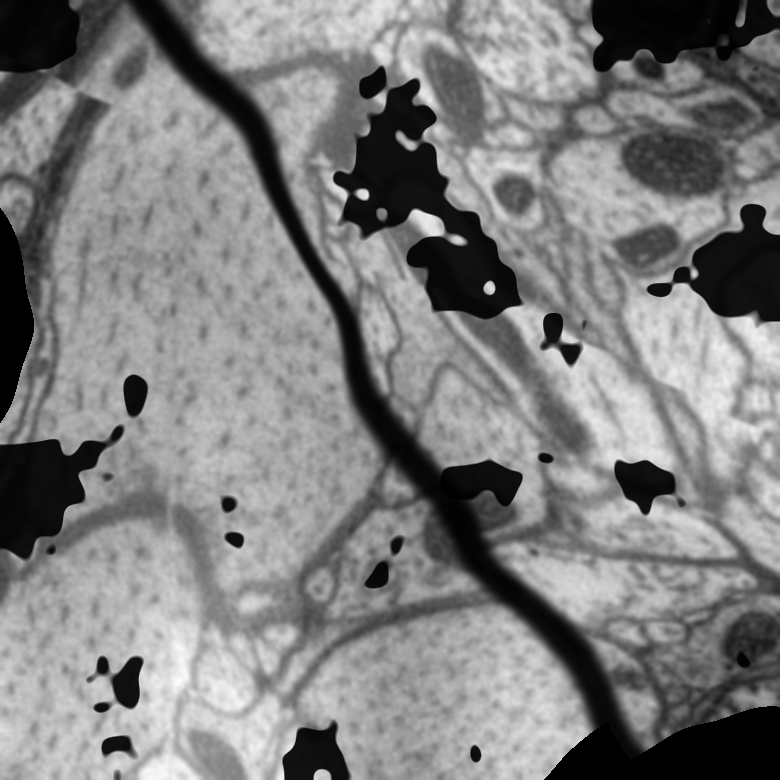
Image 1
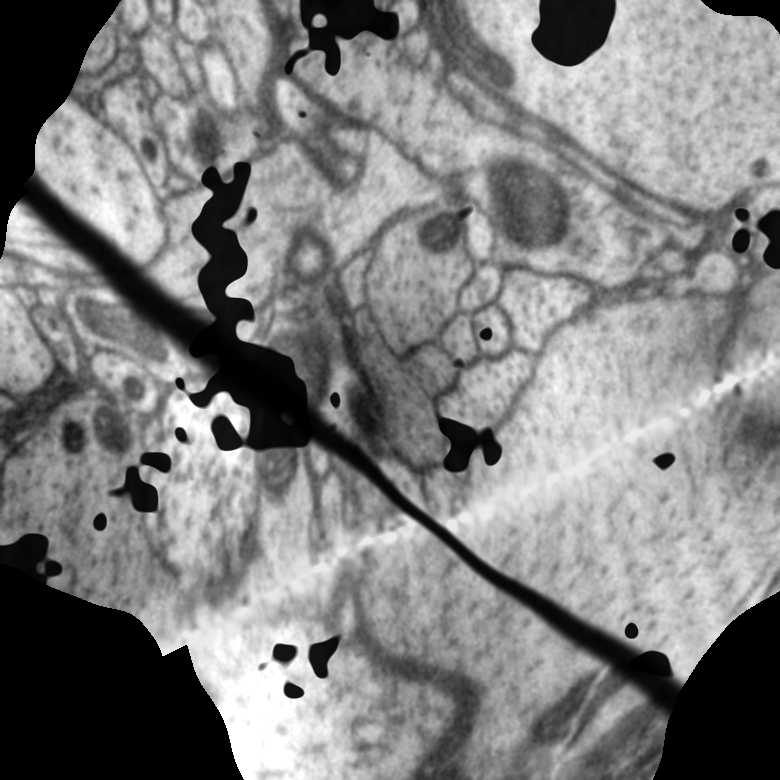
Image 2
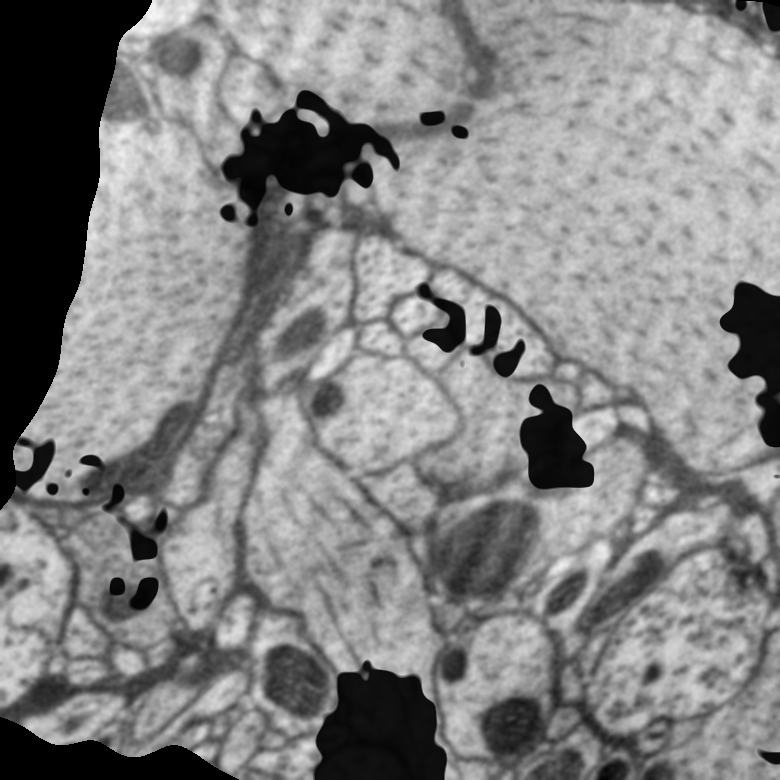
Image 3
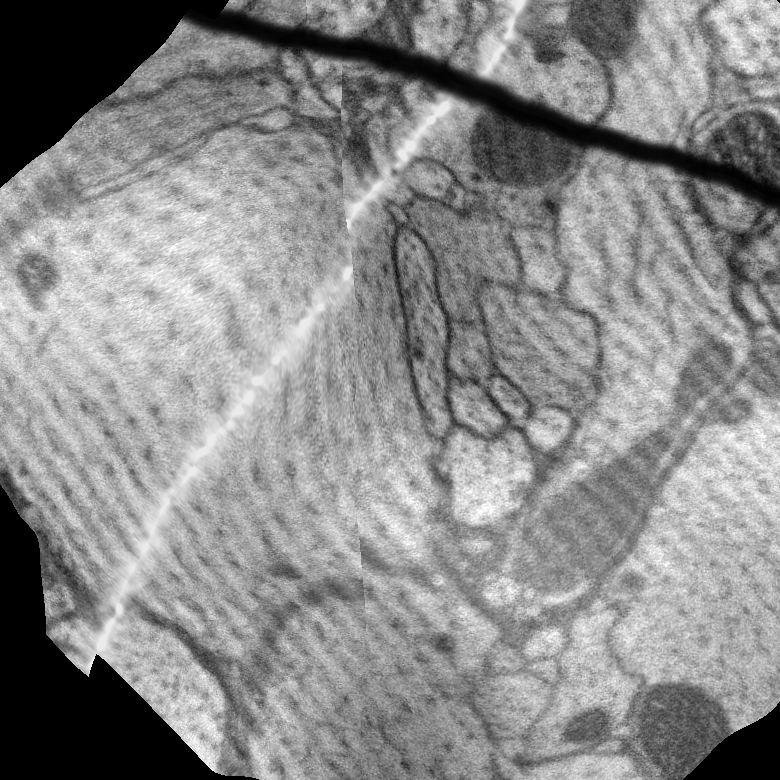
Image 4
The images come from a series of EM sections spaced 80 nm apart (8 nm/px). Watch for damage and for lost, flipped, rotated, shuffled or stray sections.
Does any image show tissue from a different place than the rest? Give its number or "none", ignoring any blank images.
none

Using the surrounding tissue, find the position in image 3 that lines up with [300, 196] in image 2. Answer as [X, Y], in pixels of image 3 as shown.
[317, 580]

